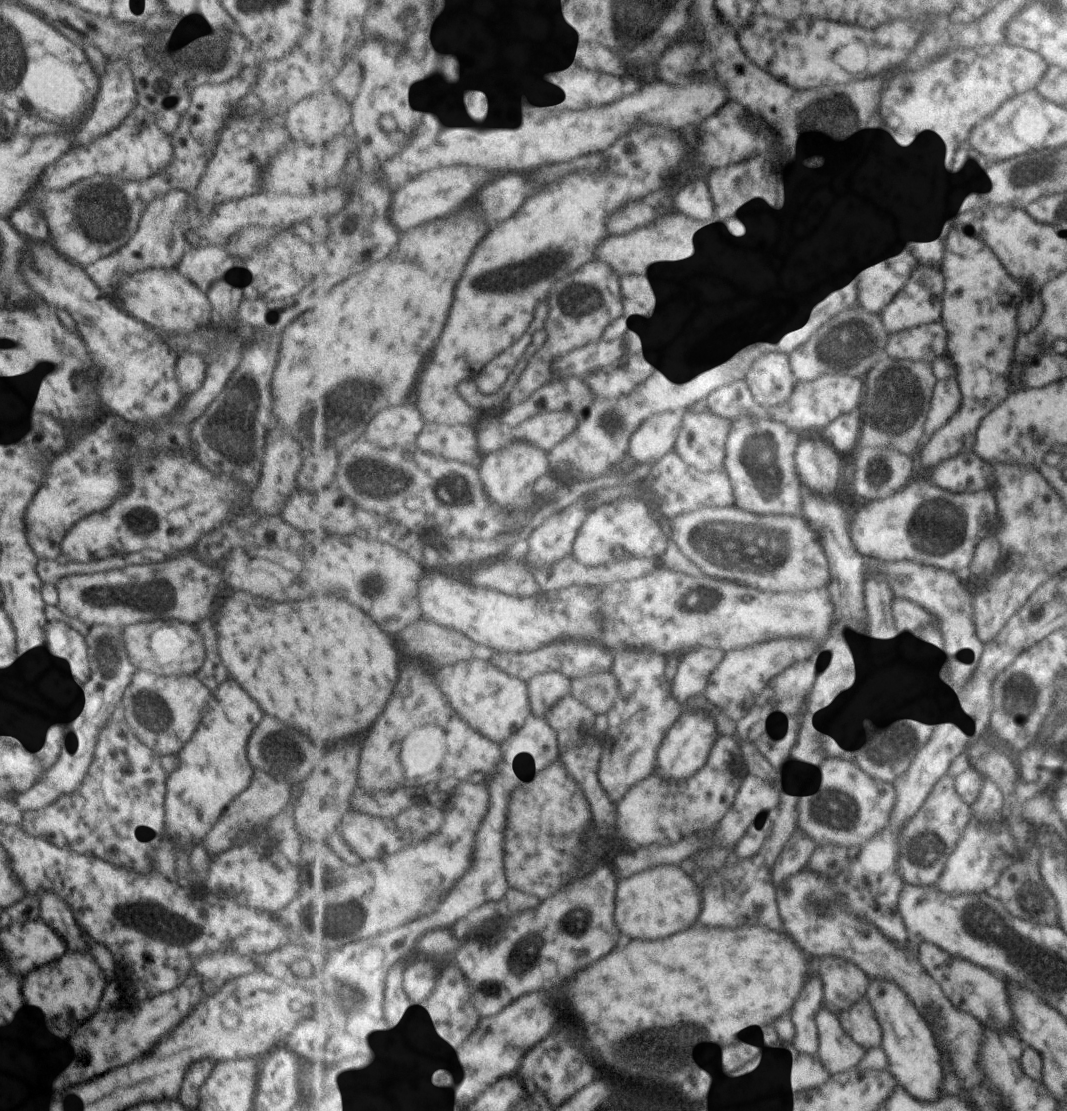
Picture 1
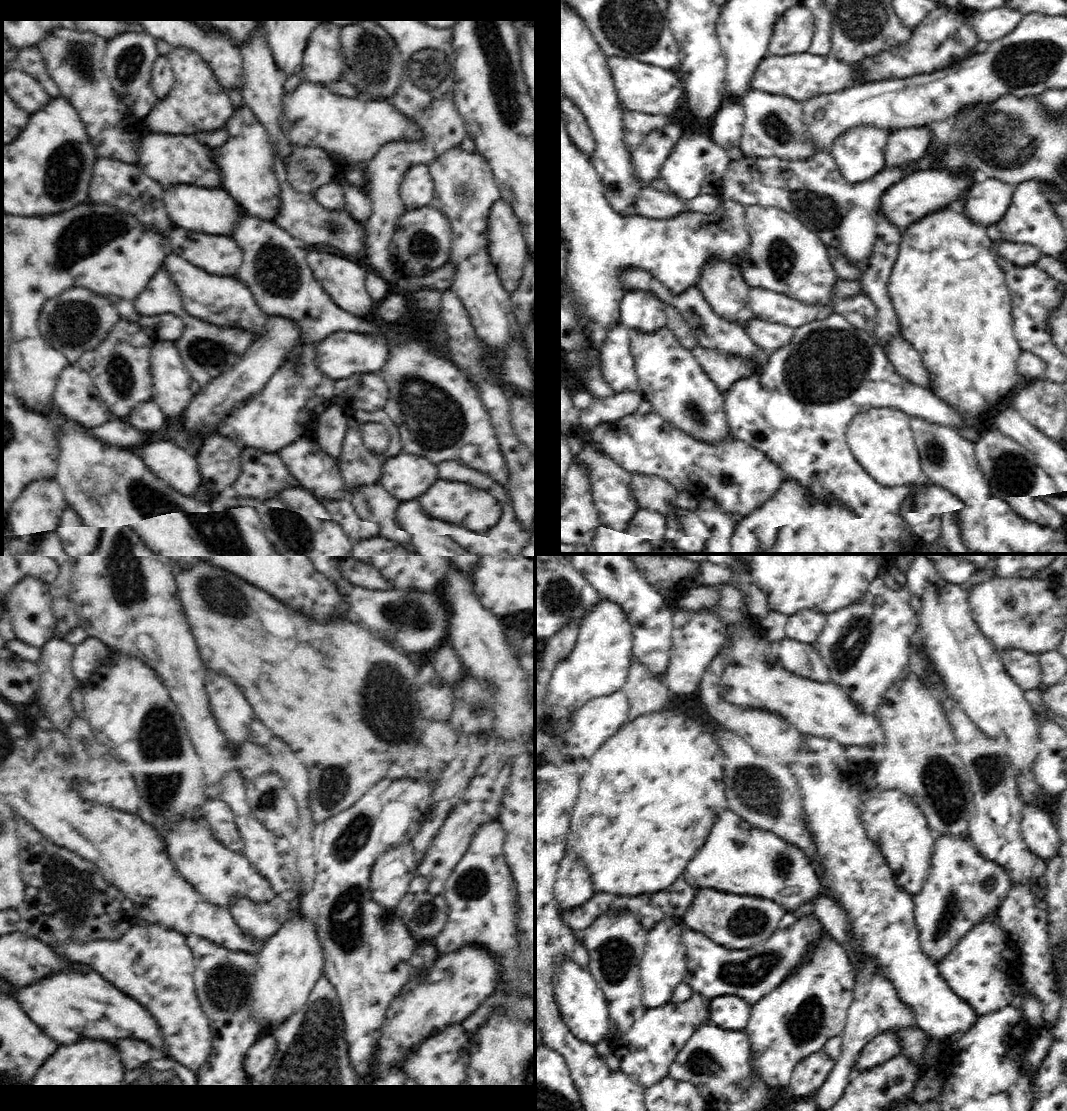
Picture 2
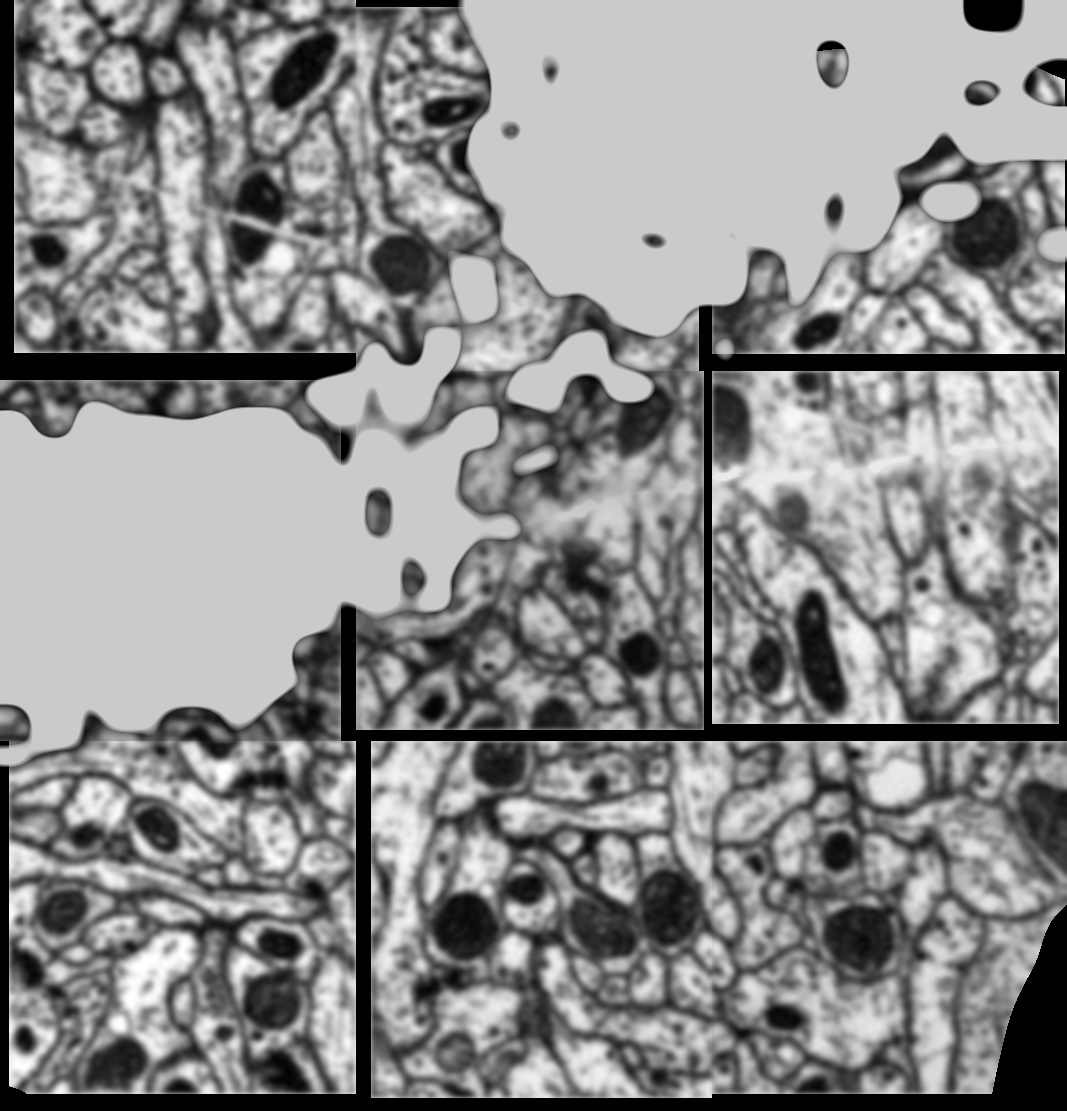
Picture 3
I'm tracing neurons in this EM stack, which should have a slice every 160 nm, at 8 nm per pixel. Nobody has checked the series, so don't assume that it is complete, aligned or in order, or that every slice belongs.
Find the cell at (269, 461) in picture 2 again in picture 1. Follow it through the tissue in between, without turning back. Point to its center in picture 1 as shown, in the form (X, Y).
(642, 295)

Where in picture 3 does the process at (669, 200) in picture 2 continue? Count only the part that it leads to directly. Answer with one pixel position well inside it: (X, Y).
(346, 835)

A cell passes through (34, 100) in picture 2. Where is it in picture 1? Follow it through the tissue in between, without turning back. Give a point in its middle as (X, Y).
(1058, 87)

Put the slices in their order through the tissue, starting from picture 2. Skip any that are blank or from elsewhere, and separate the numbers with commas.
2, 3, 1

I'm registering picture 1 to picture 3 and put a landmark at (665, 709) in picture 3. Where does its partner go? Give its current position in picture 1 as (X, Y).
(653, 383)

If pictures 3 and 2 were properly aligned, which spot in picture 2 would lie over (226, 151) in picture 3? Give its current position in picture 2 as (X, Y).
(988, 806)

